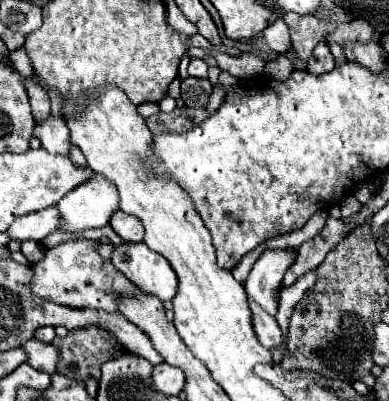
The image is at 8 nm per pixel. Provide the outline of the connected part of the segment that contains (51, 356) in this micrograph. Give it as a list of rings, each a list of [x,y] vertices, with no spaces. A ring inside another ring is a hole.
[[[26,340],[22,344],[22,350],[26,354],[26,364],[30,364],[36,370],[54,374],[56,372],[56,362],[58,362],[58,350],[52,344],[44,344],[40,340]]]

